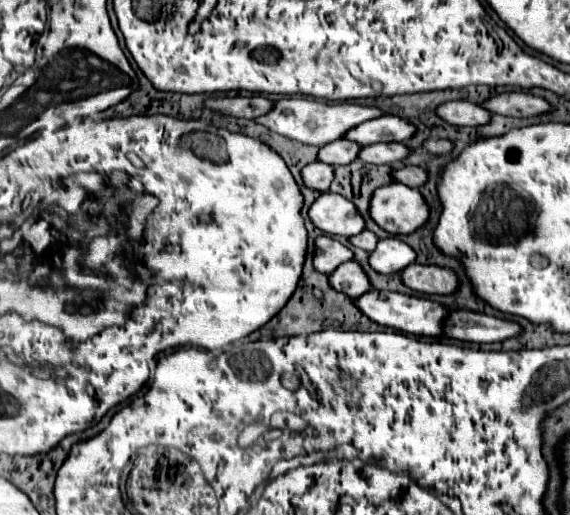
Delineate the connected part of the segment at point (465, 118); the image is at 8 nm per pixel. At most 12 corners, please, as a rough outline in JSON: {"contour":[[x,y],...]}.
{"contour":[[466,100],[446,102],[436,114],[454,126],[490,124],[492,112]]}

